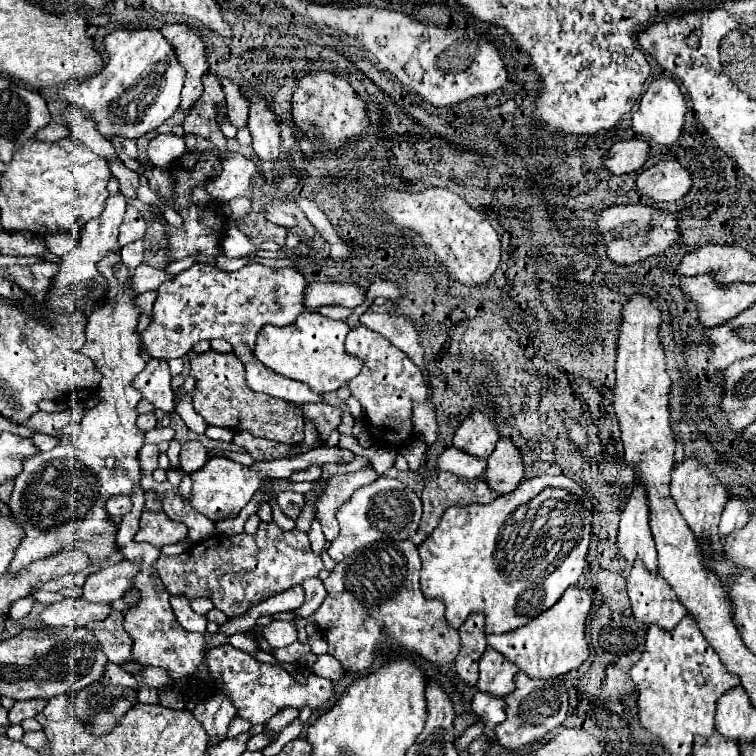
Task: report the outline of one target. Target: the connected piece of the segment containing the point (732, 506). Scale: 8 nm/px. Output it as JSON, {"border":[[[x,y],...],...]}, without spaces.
{"border":[[[730,497],[724,507],[724,513],[722,513],[720,537],[730,535],[736,527],[744,527],[746,521],[748,521],[748,505],[738,497]]]}

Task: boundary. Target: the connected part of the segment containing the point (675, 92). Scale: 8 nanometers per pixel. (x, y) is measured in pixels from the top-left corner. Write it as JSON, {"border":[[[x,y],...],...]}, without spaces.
{"border":[[[658,77],[648,85],[648,91],[642,97],[640,107],[634,113],[634,131],[646,141],[658,145],[672,145],[682,133],[684,115],[686,115],[686,101],[678,83],[670,77]]]}

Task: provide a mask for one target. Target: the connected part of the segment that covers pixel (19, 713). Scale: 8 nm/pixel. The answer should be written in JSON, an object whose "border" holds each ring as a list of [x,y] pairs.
{"border":[[[28,699],[28,701],[16,701],[14,707],[8,711],[8,719],[12,723],[22,723],[24,719],[36,717],[38,713],[44,711],[44,707],[48,705],[46,699]]]}

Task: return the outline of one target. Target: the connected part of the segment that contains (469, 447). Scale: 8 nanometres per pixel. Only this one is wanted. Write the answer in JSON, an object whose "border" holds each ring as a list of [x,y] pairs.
{"border":[[[464,419],[454,435],[454,447],[476,455],[476,457],[490,457],[496,443],[500,441],[498,431],[486,431],[486,419]]]}

